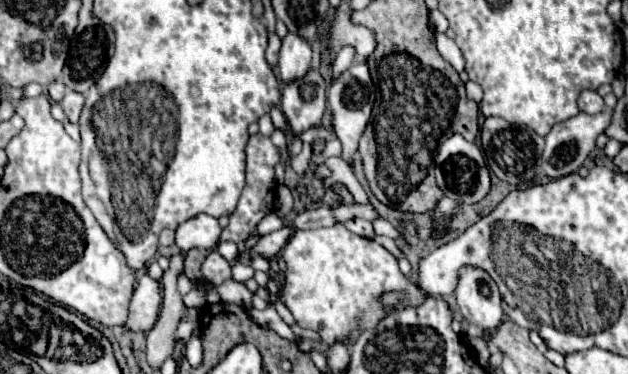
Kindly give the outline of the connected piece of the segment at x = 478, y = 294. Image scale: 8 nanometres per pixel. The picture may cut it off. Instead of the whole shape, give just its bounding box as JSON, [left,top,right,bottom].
[454,270,502,332]

